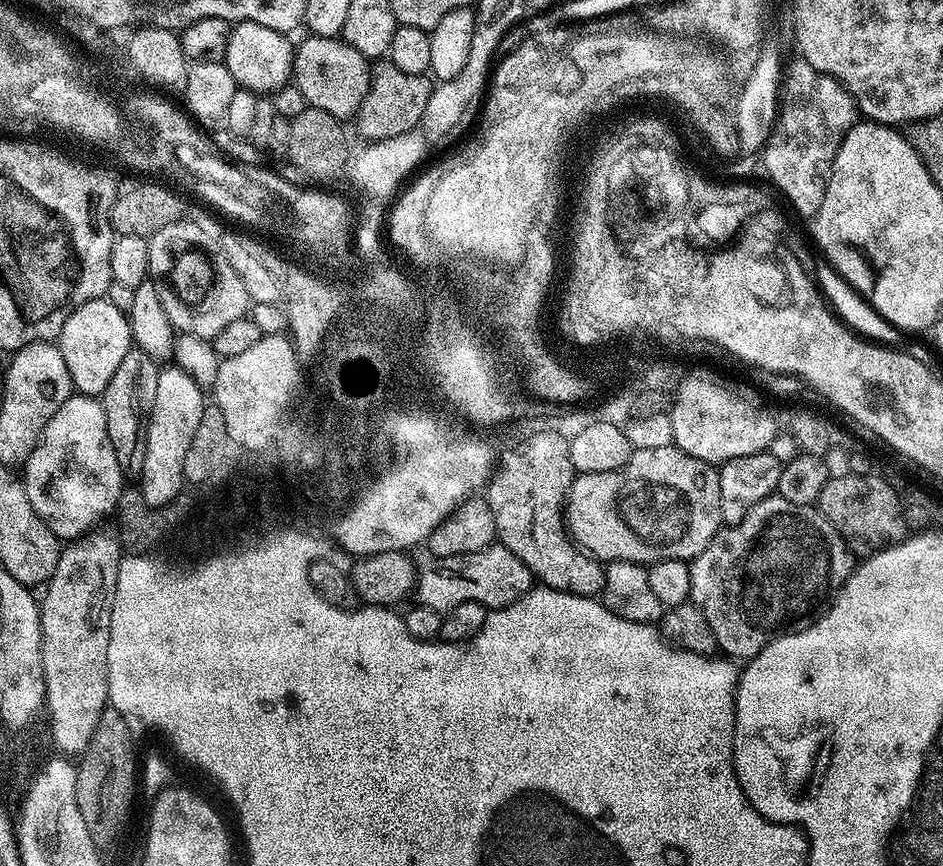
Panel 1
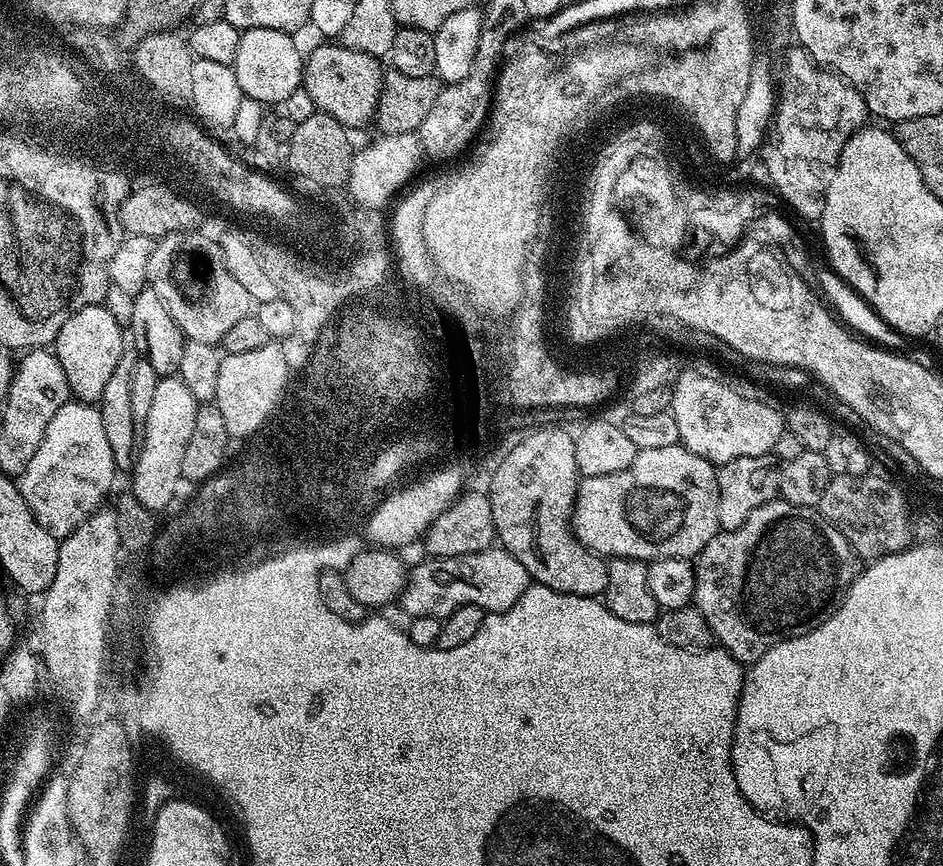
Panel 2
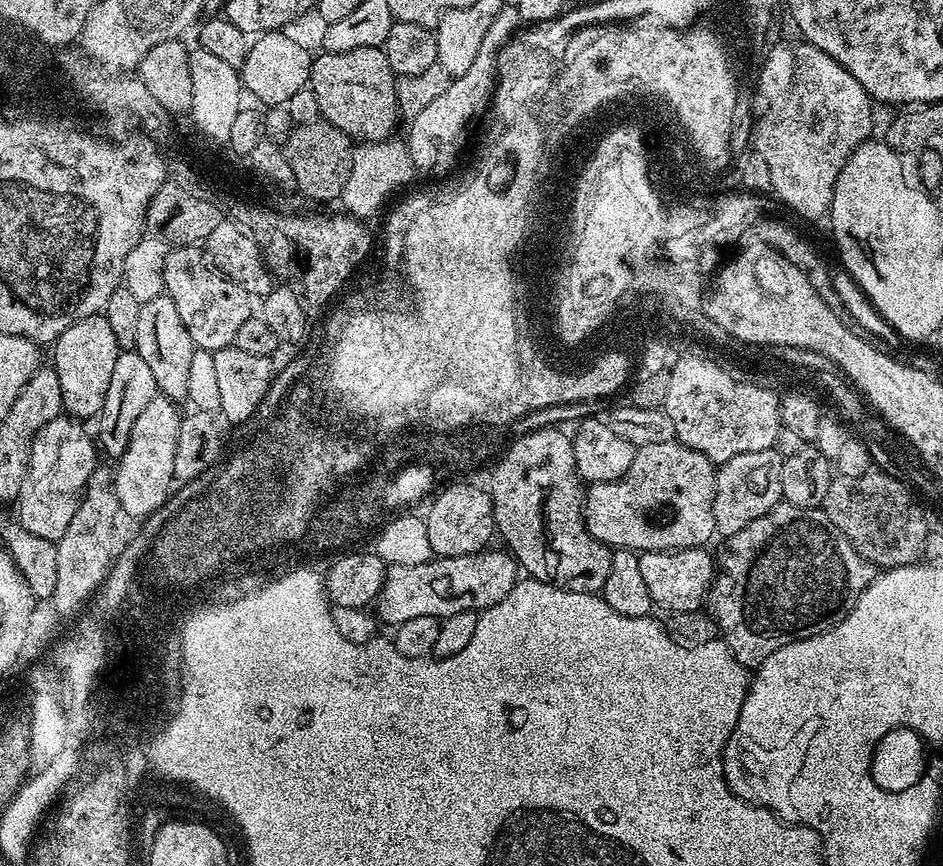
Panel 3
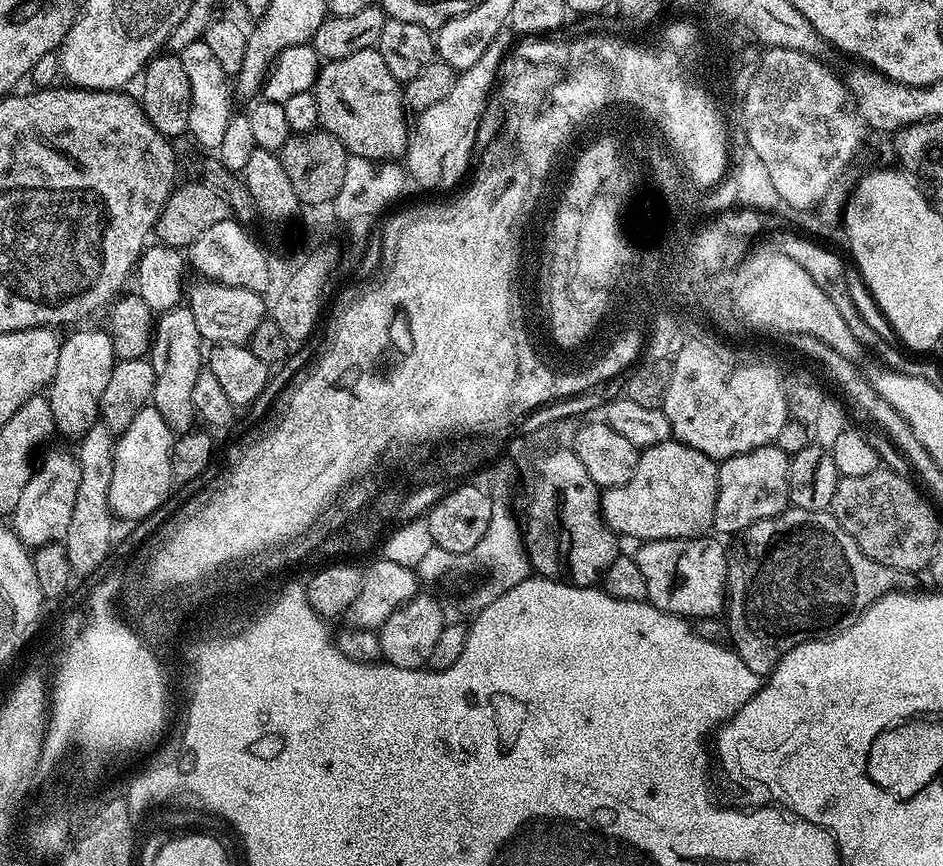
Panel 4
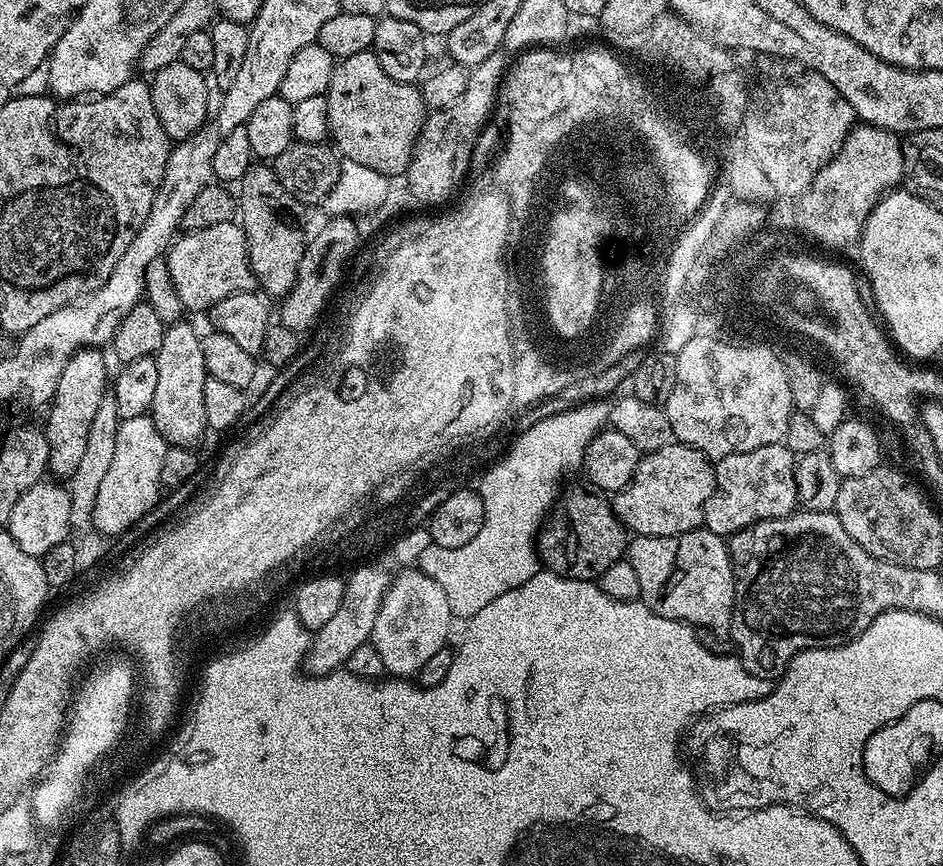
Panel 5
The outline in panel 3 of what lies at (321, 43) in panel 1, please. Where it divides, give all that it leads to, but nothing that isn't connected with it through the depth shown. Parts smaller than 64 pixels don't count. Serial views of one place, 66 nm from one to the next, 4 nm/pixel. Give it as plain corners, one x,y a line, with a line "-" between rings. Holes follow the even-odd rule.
362,46
358,50
345,52
321,51
312,62
312,79
310,86
314,90
314,98
318,98
320,116
329,120
335,128
342,130
354,142
376,144
379,140
387,140
393,135
398,121
396,106
396,73
390,62
386,62
383,48

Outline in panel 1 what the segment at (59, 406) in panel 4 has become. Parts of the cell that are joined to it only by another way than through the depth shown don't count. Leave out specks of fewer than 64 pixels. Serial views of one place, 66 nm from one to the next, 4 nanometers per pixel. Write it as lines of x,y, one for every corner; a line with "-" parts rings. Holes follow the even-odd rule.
108,299
91,300
78,306
66,318
58,337
58,347
62,359
66,361
66,370
70,370
73,389
81,396
103,397
106,386
110,386
110,378
114,378
114,370
122,363
122,358
133,348
132,327
128,324
125,312
118,310
118,306
111,304

